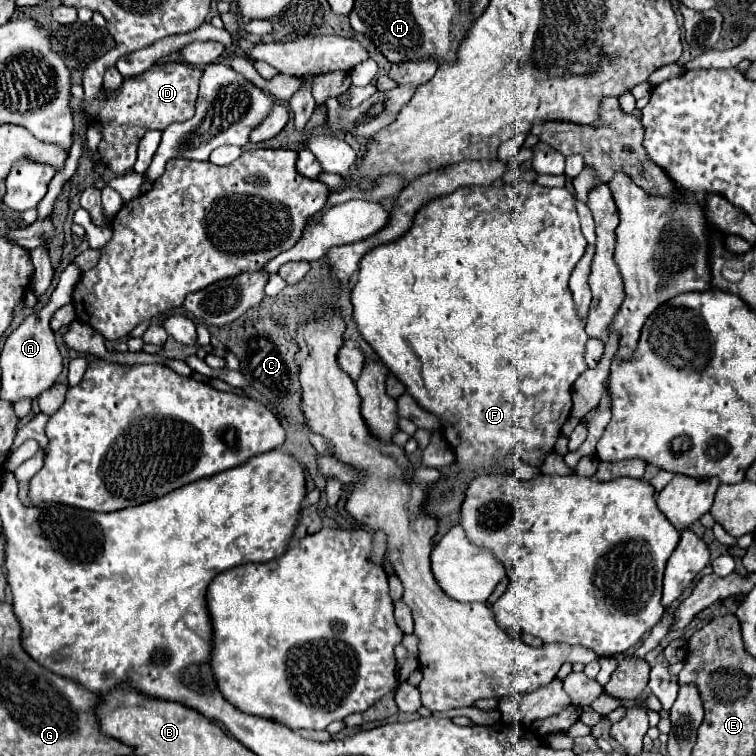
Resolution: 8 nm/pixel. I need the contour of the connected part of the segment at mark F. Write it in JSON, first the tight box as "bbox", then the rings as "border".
{"bbox":[351,181,587,469],"border":[[[517,181],[515,185],[503,187],[463,187],[445,197],[437,197],[423,205],[411,229],[385,245],[371,249],[359,263],[359,279],[351,291],[353,303],[353,321],[361,331],[363,339],[375,349],[387,369],[407,387],[407,393],[429,413],[439,415],[443,421],[443,431],[451,447],[455,449],[457,463],[463,469],[497,469],[507,467],[499,459],[517,459],[529,465],[539,465],[543,457],[553,449],[563,423],[571,411],[571,387],[575,379],[587,369],[583,361],[587,333],[583,321],[579,321],[573,305],[573,295],[569,289],[569,277],[583,257],[587,247],[585,237],[581,235],[579,217],[575,211],[575,197],[563,189],[549,189],[537,183]]]}

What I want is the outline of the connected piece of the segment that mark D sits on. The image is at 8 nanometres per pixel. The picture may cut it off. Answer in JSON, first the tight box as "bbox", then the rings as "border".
{"bbox":[85,63,201,175],"border":[[[155,63],[155,67],[147,69],[145,73],[133,79],[125,79],[117,93],[105,91],[103,99],[85,107],[85,119],[95,115],[103,123],[103,139],[99,143],[99,153],[113,173],[123,175],[133,169],[139,139],[147,131],[163,131],[175,121],[187,121],[193,117],[199,79],[201,69],[197,67],[185,63]]]}

